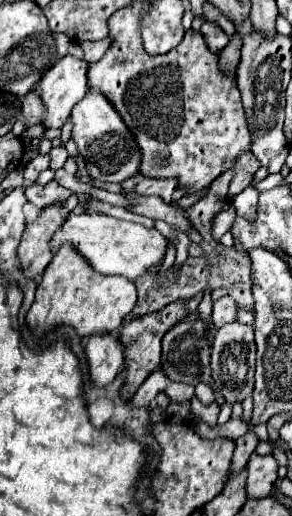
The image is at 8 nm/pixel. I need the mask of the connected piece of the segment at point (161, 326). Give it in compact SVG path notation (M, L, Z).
M178 299L178 301L162 307L160 311L142 315L138 319L132 319L130 323L126 323L122 327L120 339L122 339L122 345L124 345L124 359L126 359L124 361L124 367L126 367L126 385L122 389L124 397L132 397L136 393L136 389L144 383L144 379L160 365L160 355L162 355L160 341L166 335L166 331L170 331L176 323L180 323L188 315L186 303L188 303L188 299Z

